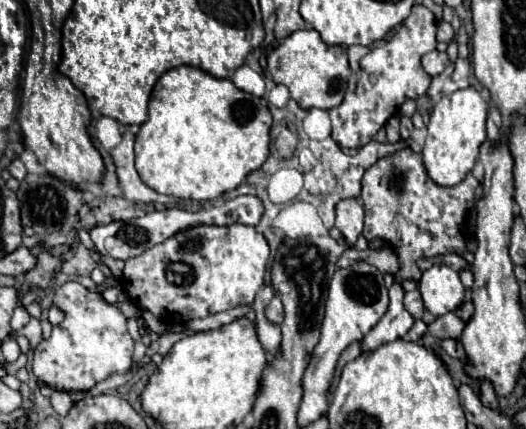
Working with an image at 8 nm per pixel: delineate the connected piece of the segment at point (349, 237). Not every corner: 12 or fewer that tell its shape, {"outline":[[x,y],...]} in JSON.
{"outline":[[357,199],[337,203],[335,229],[347,245],[363,231],[363,207]]}

